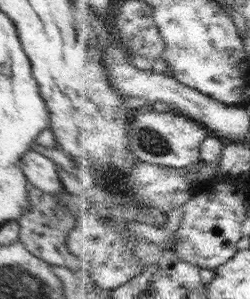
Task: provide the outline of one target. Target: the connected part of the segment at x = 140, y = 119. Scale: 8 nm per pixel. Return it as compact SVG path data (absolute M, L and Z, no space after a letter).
M150 105L134 112L130 129L130 141L140 160L176 168L190 167L202 161L202 145L208 135L212 133L198 120L173 110L159 113Z

